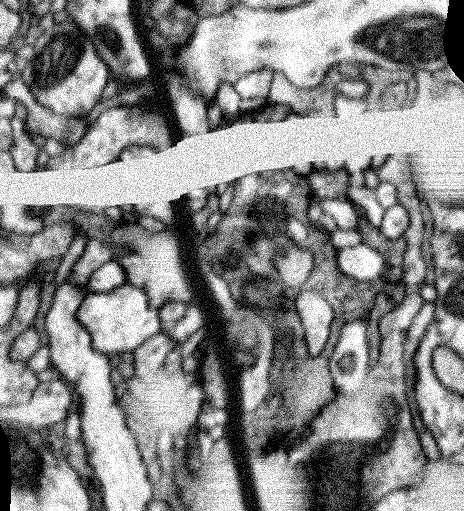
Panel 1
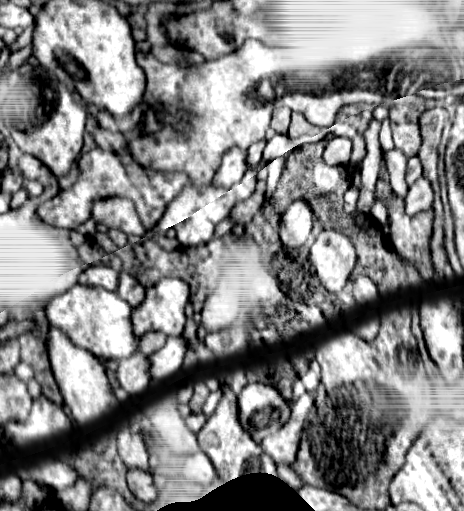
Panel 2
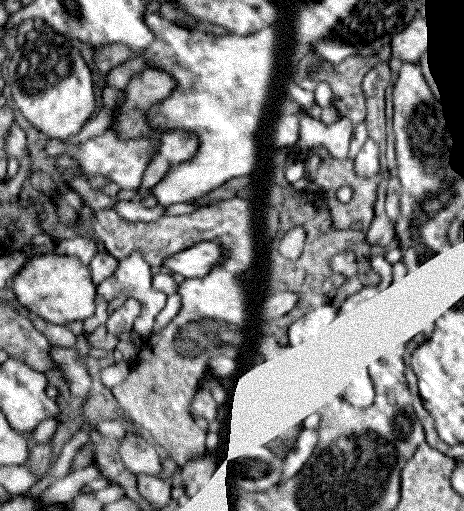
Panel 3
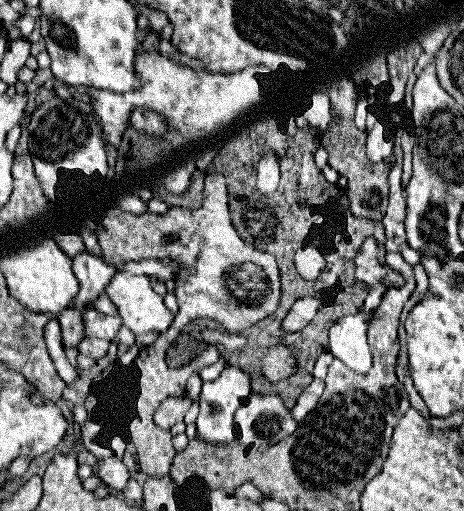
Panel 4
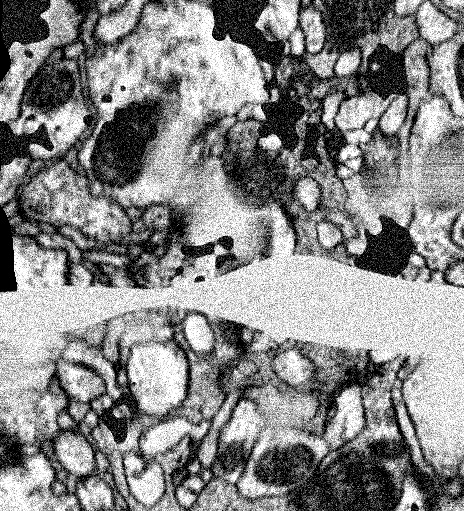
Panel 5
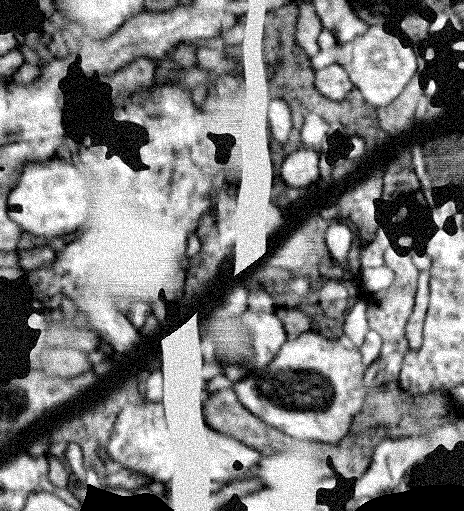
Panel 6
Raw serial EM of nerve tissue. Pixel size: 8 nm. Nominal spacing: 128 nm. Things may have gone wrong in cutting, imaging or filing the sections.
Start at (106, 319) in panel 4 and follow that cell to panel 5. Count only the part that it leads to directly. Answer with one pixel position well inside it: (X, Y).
(81, 385)

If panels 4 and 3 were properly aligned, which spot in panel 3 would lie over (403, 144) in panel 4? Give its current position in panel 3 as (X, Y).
(387, 153)

